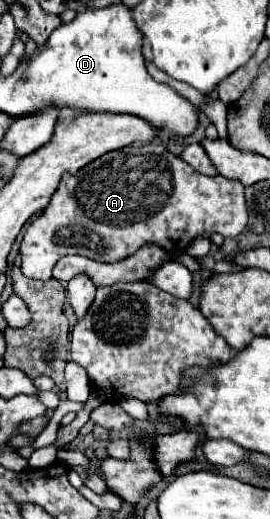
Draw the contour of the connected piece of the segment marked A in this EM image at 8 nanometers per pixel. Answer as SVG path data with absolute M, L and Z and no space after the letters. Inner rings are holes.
M135 143L135 145L127 145L127 147L119 149L119 151L105 153L105 155L101 155L99 159L91 161L91 163L85 165L75 177L71 177L71 175L65 175L65 177L63 177L63 181L59 183L59 189L57 189L55 195L51 197L51 203L45 207L45 211L43 211L39 217L35 217L35 219L31 221L31 225L27 227L27 231L25 231L25 235L23 235L23 241L21 241L21 271L23 271L23 275L27 275L27 277L31 277L31 279L47 281L47 279L51 279L51 271L53 271L55 263L57 263L61 257L65 257L65 255L81 255L81 257L89 257L89 259L93 259L93 261L113 263L113 261L121 261L123 257L133 255L137 249L141 249L141 247L147 245L147 243L159 245L159 247L165 249L167 253L177 255L177 253L183 253L183 251L189 247L189 243L191 243L193 239L197 239L197 237L205 237L205 239L207 239L211 233L219 233L219 235L223 235L223 237L237 237L237 235L245 229L245 225L247 225L247 207L245 207L243 191L245 191L245 187L243 187L239 181L231 181L231 179L225 179L225 177L221 177L221 175L217 175L217 177L207 177L207 175L195 171L195 169L193 169L189 163L185 163L181 157L173 155L171 151L167 151L163 145L157 145L157 143Z

